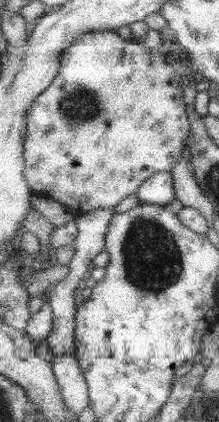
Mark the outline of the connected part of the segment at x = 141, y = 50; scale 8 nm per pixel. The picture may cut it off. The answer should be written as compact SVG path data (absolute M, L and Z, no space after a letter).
M91 32L81 36L69 49L63 53L59 75L52 85L36 98L28 113L27 136L25 139L26 167L24 177L27 178L33 194L50 196L66 205L71 211L94 211L116 207L122 199L132 193L138 193L140 186L149 177L161 171L172 171L181 160L181 153L191 136L191 122L188 117L188 104L184 103L184 93L181 87L179 67L175 63L175 55L162 45L158 48L142 46L135 39L122 38L118 32Z

